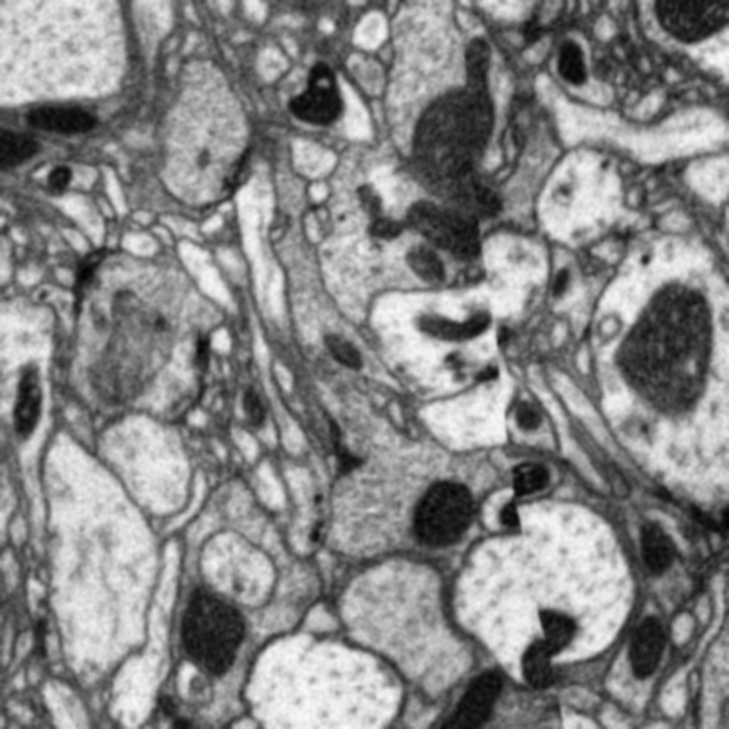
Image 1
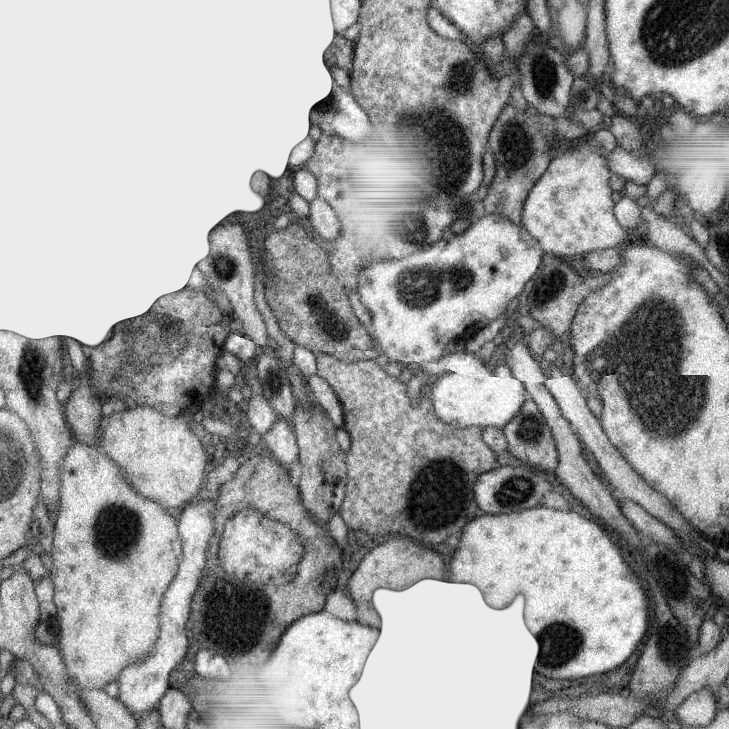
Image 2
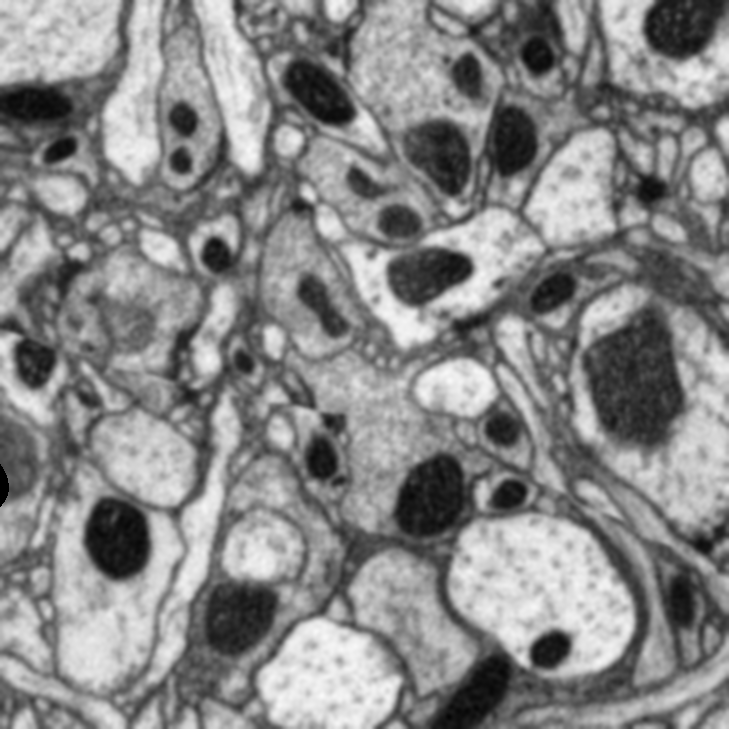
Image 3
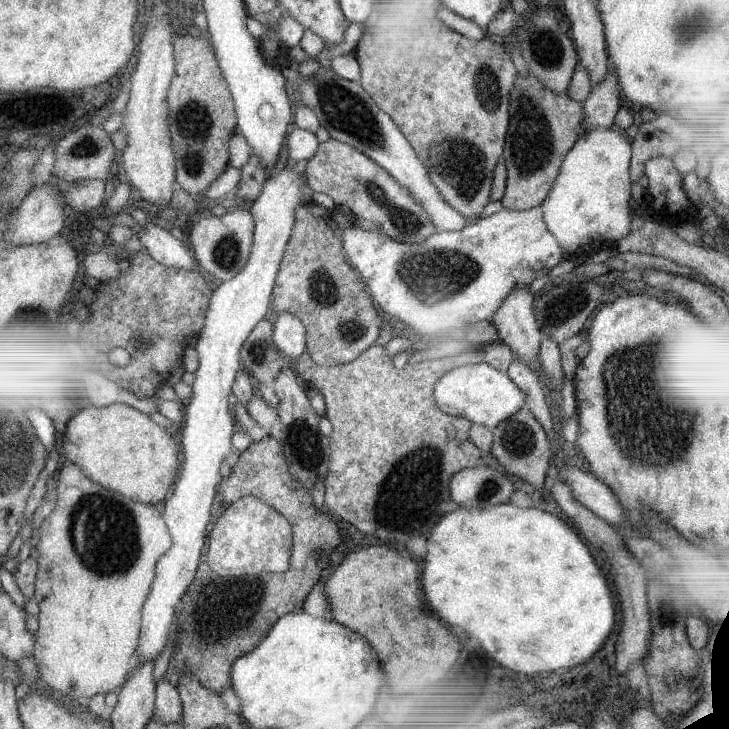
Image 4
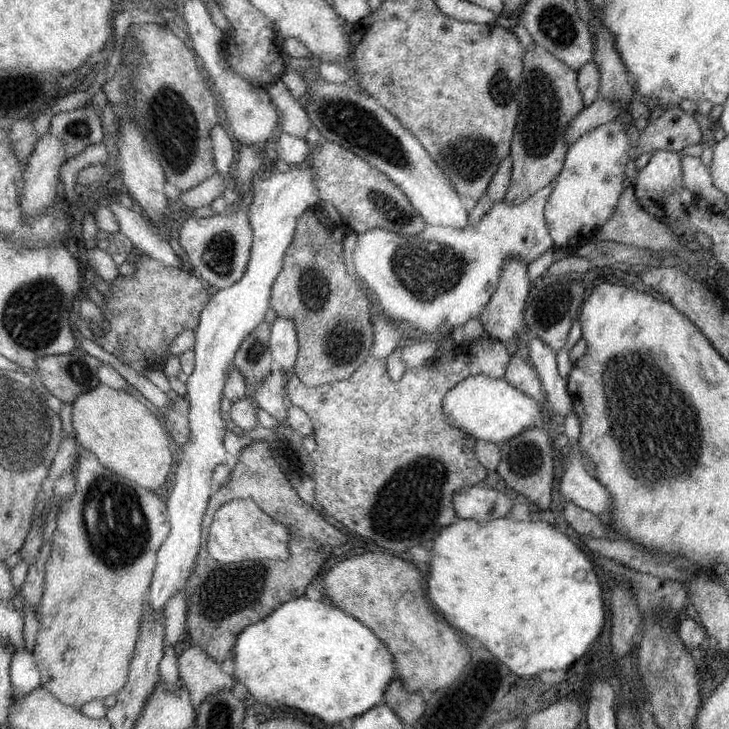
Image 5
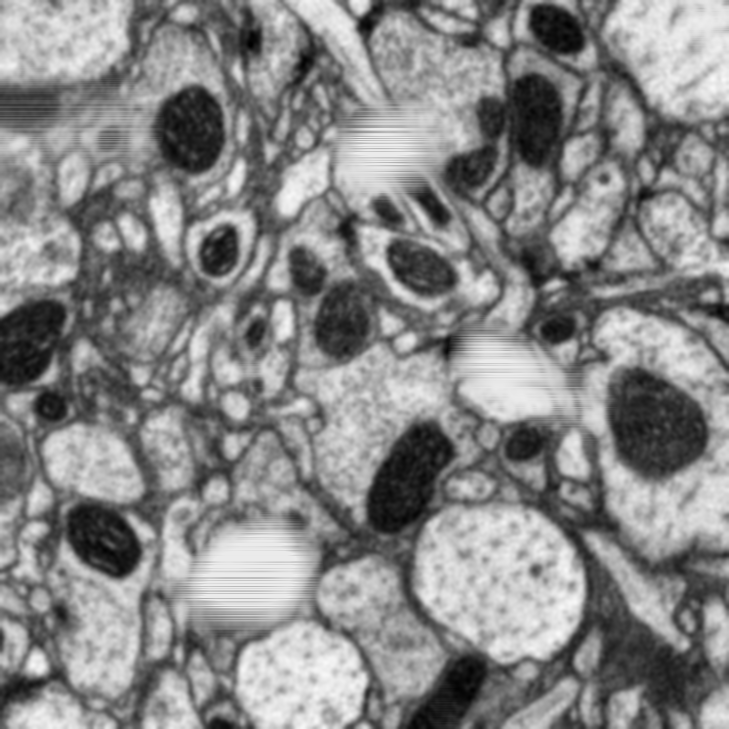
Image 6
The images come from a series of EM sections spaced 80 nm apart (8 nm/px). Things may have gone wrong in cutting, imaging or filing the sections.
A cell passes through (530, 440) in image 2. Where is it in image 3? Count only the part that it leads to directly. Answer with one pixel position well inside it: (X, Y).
(501, 434)

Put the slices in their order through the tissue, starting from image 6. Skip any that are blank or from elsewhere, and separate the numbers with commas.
6, 5, 4, 3, 2, 1

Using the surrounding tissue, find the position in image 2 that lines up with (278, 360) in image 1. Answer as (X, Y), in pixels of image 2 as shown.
(303, 353)

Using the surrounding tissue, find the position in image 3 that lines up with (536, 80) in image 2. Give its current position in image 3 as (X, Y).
(535, 77)

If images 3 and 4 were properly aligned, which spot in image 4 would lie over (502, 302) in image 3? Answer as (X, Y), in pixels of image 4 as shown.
(517, 307)

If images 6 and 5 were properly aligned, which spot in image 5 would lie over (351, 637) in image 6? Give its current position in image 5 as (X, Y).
(358, 626)

